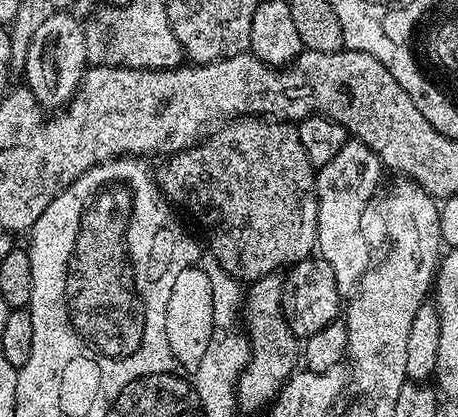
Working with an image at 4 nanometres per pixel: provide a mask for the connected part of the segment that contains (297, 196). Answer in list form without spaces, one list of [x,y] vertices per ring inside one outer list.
[[[240,118],[216,127],[214,131],[203,137],[198,144],[187,148],[183,152],[176,152],[166,157],[167,164],[157,168],[159,191],[176,209],[188,212],[191,216],[199,216],[199,224],[203,227],[202,239],[211,256],[227,275],[233,277],[236,282],[254,282],[266,276],[276,275],[280,270],[286,269],[292,264],[307,259],[316,251],[317,245],[317,198],[315,197],[315,165],[309,162],[309,154],[305,154],[305,146],[301,146],[298,127],[291,122],[276,122],[270,118]]]

